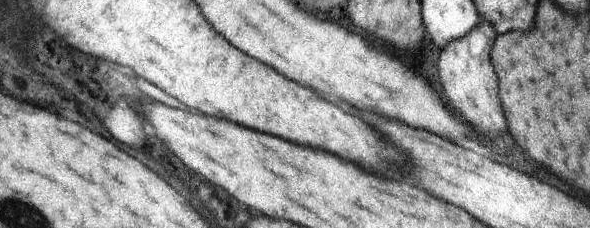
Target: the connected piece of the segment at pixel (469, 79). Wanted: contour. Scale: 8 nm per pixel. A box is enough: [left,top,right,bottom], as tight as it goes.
[439,17,505,135]

